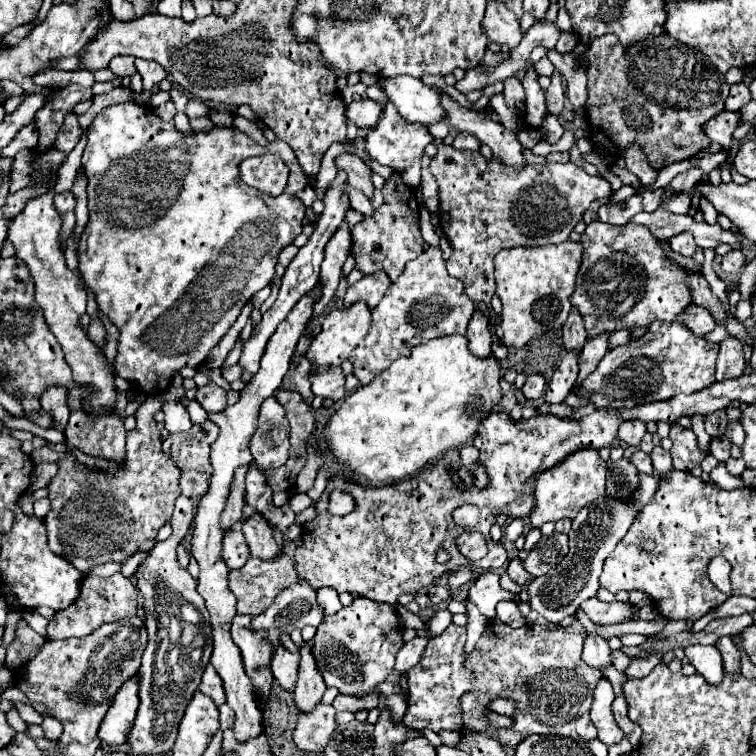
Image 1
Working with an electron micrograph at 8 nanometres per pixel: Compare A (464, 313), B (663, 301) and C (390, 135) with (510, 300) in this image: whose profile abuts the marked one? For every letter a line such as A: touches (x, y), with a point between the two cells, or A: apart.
A: apart
B: touches (576, 274)
C: apart

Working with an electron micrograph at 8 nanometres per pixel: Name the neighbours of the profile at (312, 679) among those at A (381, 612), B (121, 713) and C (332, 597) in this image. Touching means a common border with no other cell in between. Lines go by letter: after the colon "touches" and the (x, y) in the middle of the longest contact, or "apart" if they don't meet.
A: touches (317, 666)
B: apart
C: apart

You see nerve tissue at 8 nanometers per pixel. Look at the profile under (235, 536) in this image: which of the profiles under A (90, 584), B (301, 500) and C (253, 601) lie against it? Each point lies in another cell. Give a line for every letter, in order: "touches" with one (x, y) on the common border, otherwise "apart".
A: apart
B: apart
C: touches (242, 566)

